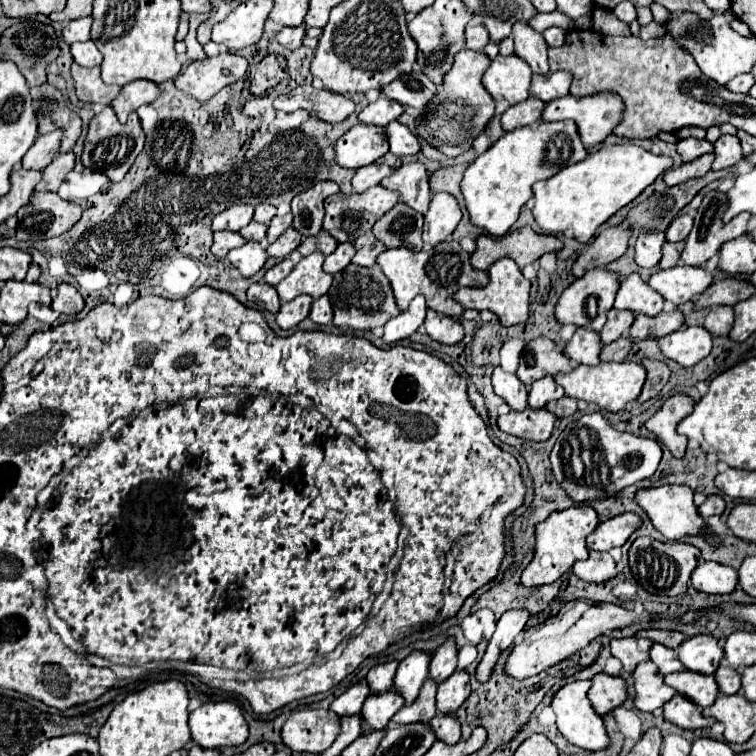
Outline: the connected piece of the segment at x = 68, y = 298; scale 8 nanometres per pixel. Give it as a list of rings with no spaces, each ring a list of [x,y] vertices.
[[[60,283],[58,285],[58,295],[52,299],[52,305],[50,305],[54,311],[58,313],[66,313],[66,315],[76,315],[82,311],[84,307],[84,301],[82,301],[82,295],[78,293],[78,289],[70,283]]]

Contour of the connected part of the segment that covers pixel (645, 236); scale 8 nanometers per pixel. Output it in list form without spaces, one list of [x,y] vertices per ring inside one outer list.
[[[640,231],[636,239],[636,263],[642,267],[654,267],[658,265],[662,257],[662,245],[666,243],[666,235],[662,231]]]

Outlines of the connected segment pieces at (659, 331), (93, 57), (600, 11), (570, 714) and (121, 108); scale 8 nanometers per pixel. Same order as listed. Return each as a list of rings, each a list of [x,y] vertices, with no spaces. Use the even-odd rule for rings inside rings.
[[[674,309],[674,311],[662,311],[656,317],[646,317],[638,315],[630,327],[630,339],[638,341],[642,337],[664,337],[672,331],[678,331],[684,325],[684,313]]]
[[[94,41],[72,45],[72,55],[74,55],[74,61],[84,67],[94,67],[102,63],[102,53],[96,49]]]
[[[604,7],[594,8],[592,23],[592,30],[600,35],[622,35],[622,37],[630,35],[628,23],[620,21],[610,9],[604,9]]]
[[[590,681],[566,683],[552,697],[552,709],[556,713],[558,731],[572,743],[588,751],[600,751],[608,747],[608,735],[602,717],[592,709],[586,699]]]
[[[138,79],[132,81],[128,85],[122,87],[122,93],[116,97],[116,101],[112,101],[112,109],[116,111],[120,121],[126,121],[128,115],[132,111],[136,111],[140,105],[144,103],[152,103],[160,97],[160,85],[154,81],[146,81],[146,79]]]

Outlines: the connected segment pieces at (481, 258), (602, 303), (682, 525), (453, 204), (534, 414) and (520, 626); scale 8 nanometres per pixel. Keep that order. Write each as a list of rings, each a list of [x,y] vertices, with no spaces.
[[[522,227],[516,231],[510,231],[504,237],[492,237],[492,235],[480,235],[476,239],[476,251],[470,255],[470,263],[476,269],[488,269],[494,261],[502,257],[510,257],[516,261],[520,269],[524,265],[534,263],[544,253],[560,251],[562,241],[554,235],[544,235],[532,231],[532,227]]]
[[[598,267],[598,269],[584,273],[570,287],[566,287],[564,293],[560,295],[560,299],[556,303],[556,319],[560,323],[572,323],[576,327],[588,327],[588,329],[600,331],[606,323],[608,309],[614,305],[618,287],[620,287],[620,279],[618,279],[618,273],[614,273],[614,271]]]
[[[662,485],[662,487],[644,487],[638,489],[634,495],[634,501],[648,513],[652,525],[668,539],[680,539],[684,535],[696,535],[704,533],[704,519],[700,517],[696,505],[694,505],[694,491],[686,485]]]
[[[436,193],[432,197],[430,209],[428,209],[428,213],[424,217],[426,219],[424,219],[422,239],[424,239],[426,245],[438,245],[438,243],[446,241],[454,233],[456,225],[462,219],[462,211],[460,211],[460,205],[454,199],[454,195]]]
[[[524,409],[510,411],[498,417],[498,427],[504,433],[528,439],[528,441],[546,441],[552,435],[556,417],[548,409]]]
[[[510,609],[500,617],[500,621],[496,625],[496,631],[494,631],[490,643],[488,643],[486,655],[484,655],[482,663],[478,665],[478,671],[476,671],[478,681],[484,683],[490,677],[490,671],[492,671],[500,651],[504,651],[504,649],[508,649],[512,645],[514,637],[524,631],[528,619],[530,619],[530,615],[528,615],[526,609]]]

